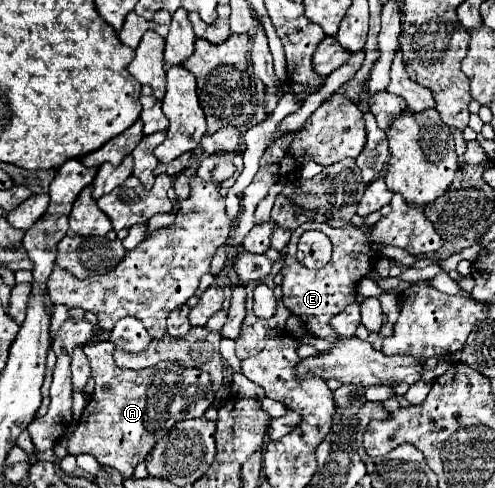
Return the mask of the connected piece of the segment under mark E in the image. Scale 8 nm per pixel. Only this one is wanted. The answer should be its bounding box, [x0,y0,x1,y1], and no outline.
[282,194,442,342]

